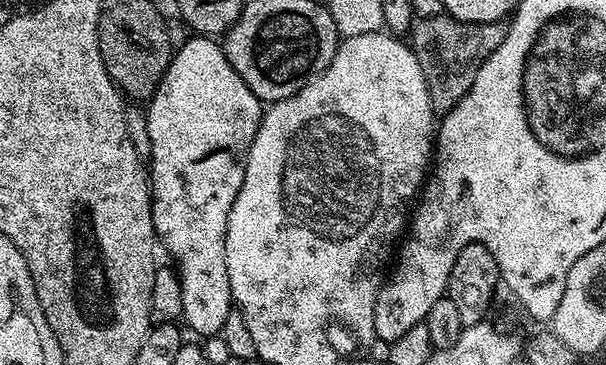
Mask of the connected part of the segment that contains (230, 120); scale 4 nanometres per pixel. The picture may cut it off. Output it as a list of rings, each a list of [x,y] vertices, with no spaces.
[[[190,38],[175,48],[158,89],[146,103],[152,150],[150,190],[154,229],[163,250],[165,247],[172,254],[171,262],[180,276],[183,322],[188,322],[189,329],[197,331],[200,337],[207,337],[220,333],[226,313],[234,309],[226,269],[226,225],[234,197],[242,189],[248,150],[260,128],[262,101],[238,77],[215,38]]]

